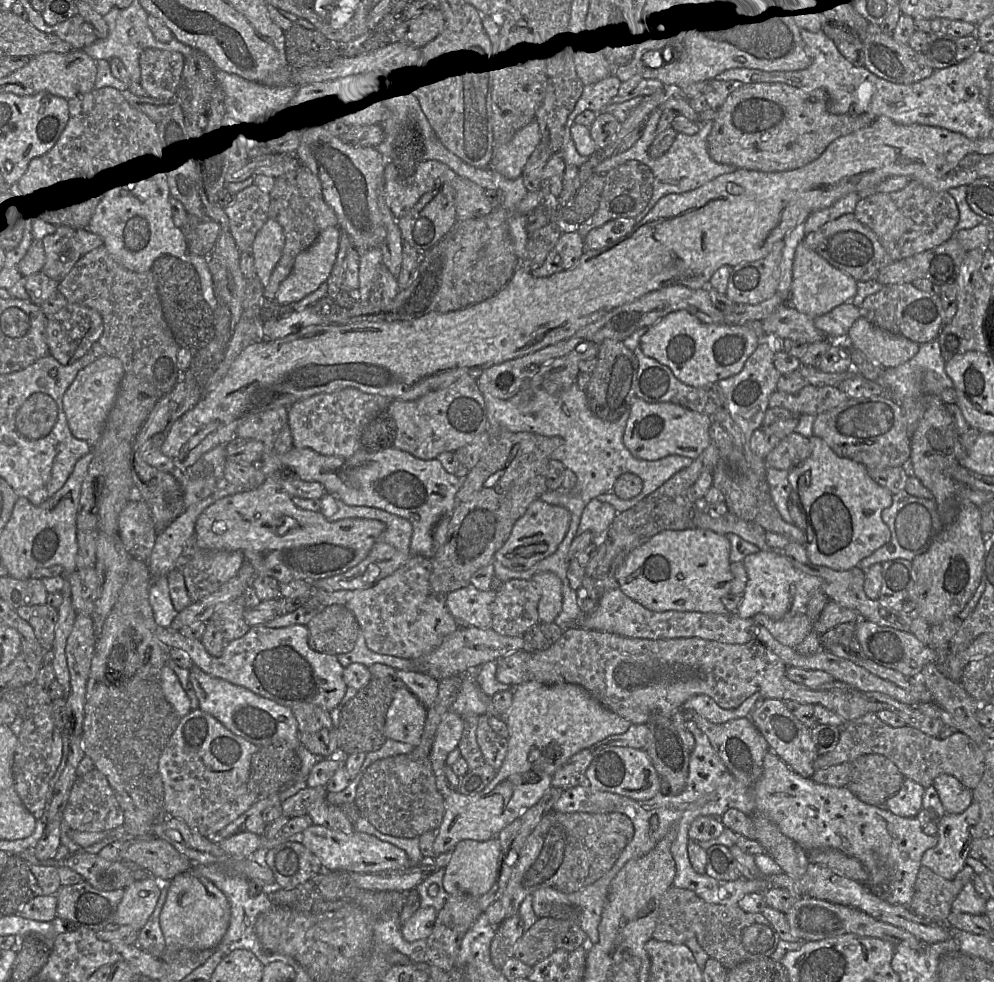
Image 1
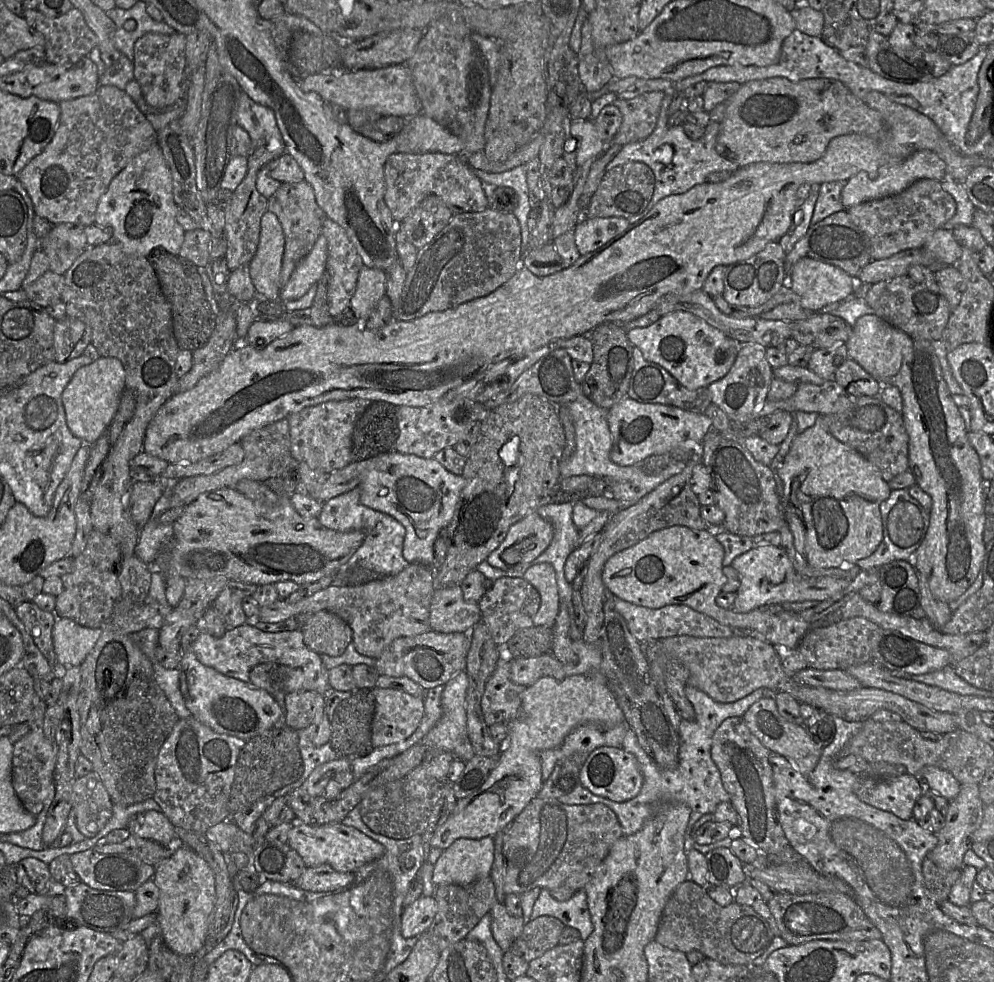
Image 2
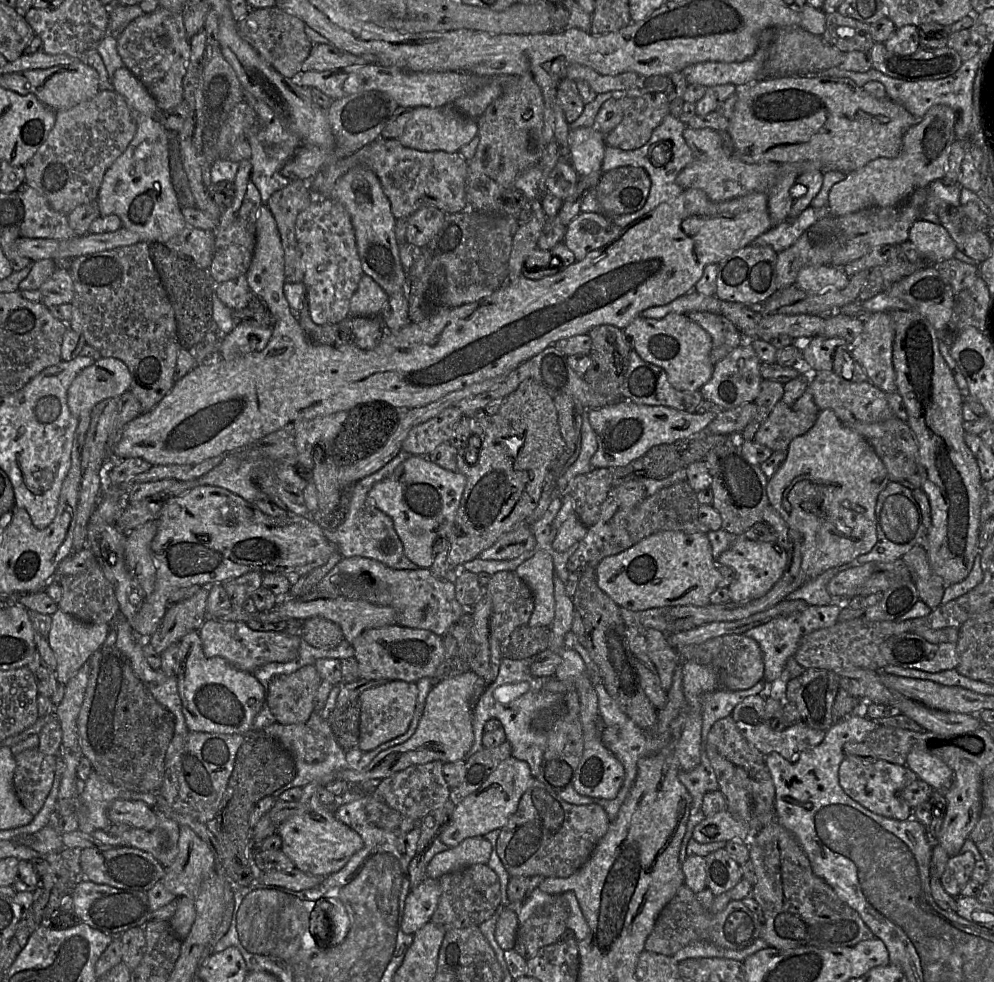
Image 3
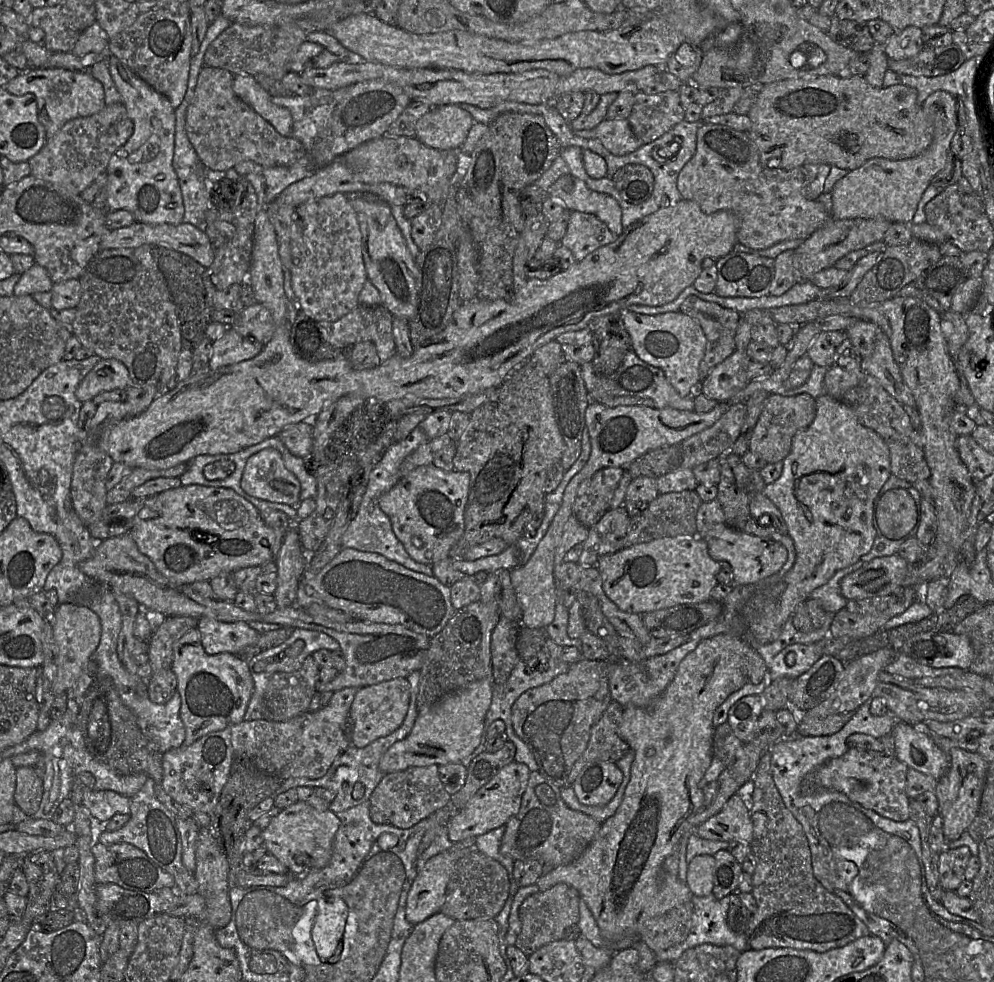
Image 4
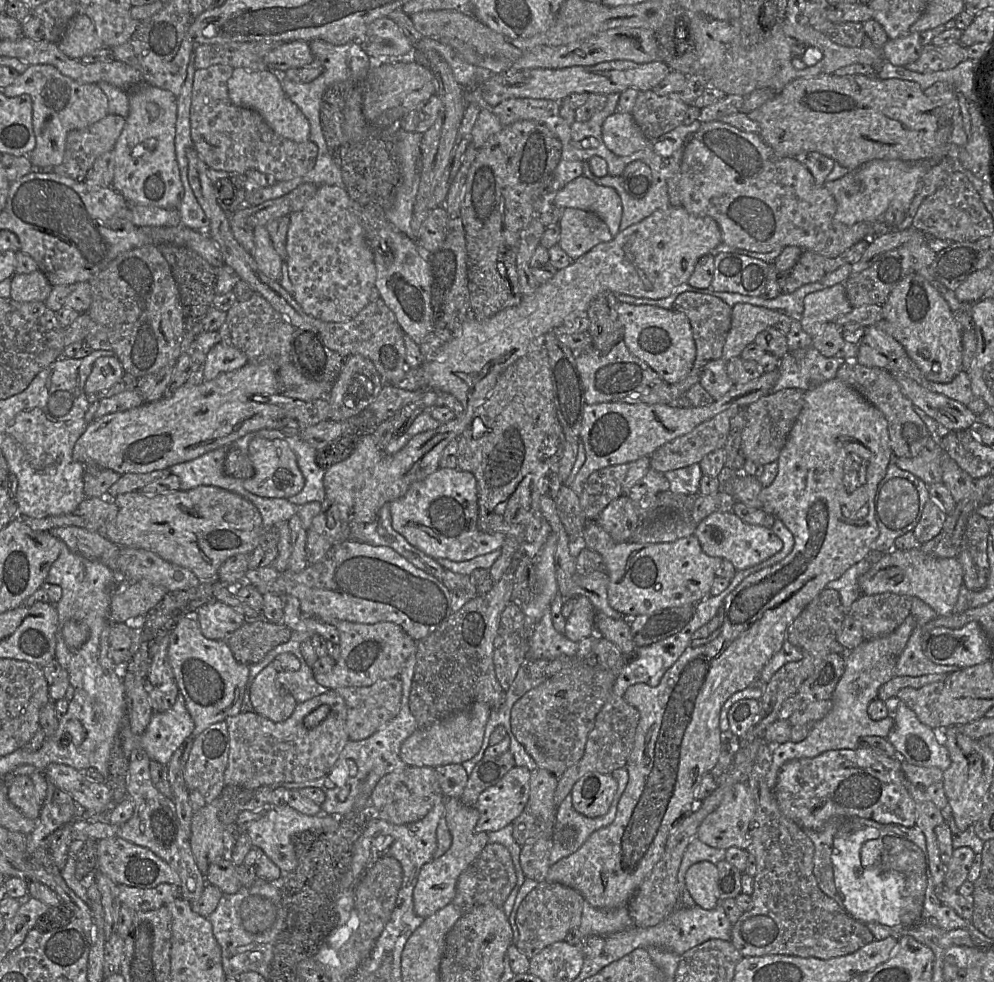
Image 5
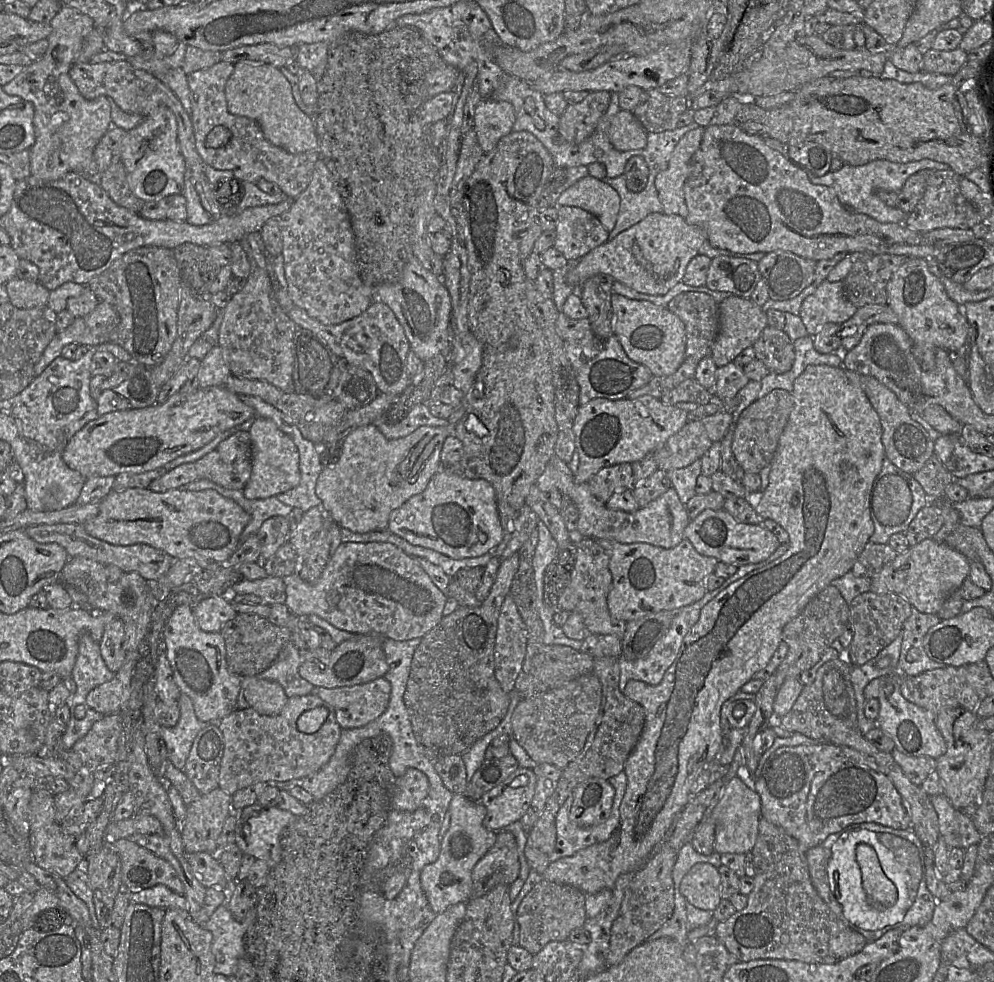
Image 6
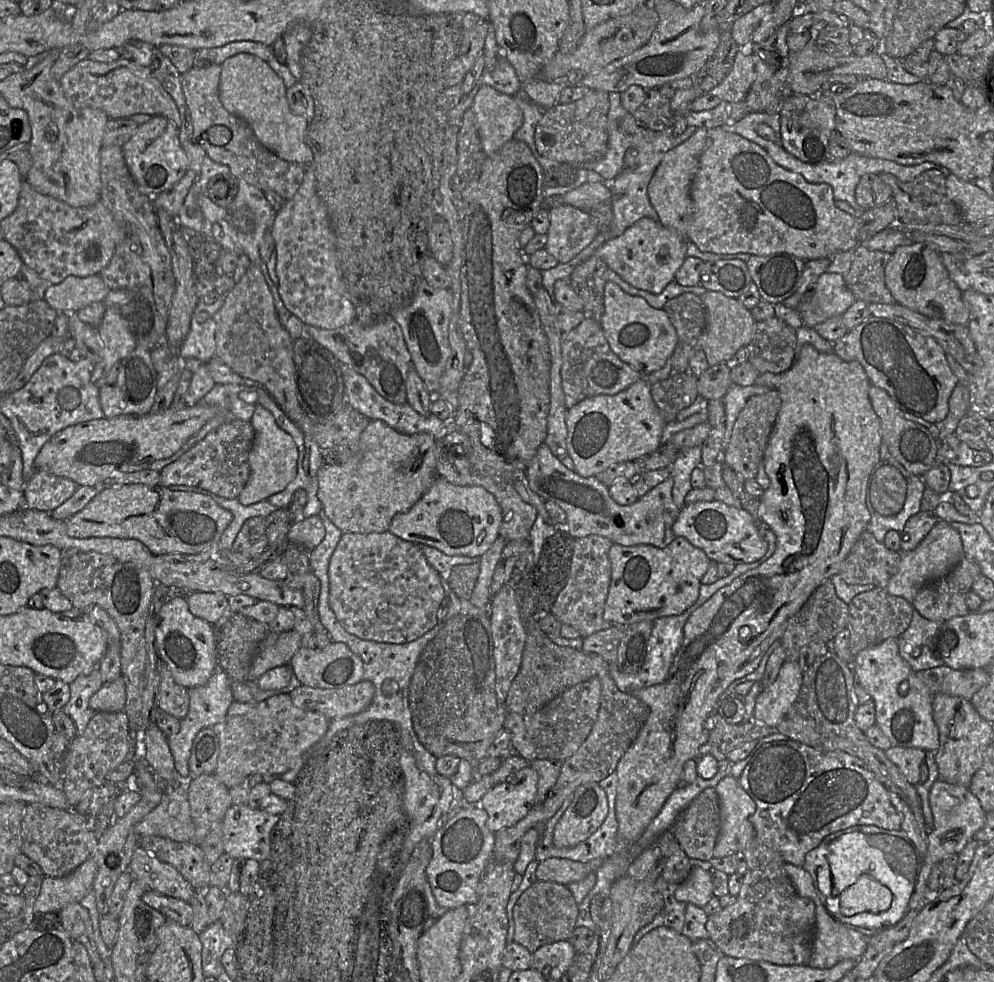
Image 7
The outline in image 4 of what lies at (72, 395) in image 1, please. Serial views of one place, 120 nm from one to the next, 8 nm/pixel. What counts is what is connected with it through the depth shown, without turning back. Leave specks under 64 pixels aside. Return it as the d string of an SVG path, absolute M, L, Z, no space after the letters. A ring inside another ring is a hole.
M101 359L78 385L75 395L82 403L104 391L127 389L131 378L127 367L116 359Z

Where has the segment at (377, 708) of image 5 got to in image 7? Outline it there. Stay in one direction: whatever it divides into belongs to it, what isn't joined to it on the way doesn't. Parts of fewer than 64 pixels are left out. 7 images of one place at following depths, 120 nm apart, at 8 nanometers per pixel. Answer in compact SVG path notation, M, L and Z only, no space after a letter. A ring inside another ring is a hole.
M362 680L359 683L336 689L320 689L301 685L289 693L295 706L323 714L329 720L358 714L369 707L375 694L372 682Z

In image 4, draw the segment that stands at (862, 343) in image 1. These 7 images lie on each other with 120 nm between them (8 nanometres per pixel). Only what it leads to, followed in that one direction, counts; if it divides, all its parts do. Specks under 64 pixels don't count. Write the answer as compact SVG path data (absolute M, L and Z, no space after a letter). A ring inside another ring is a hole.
M882 330L877 334L872 354L862 359L861 369L876 378L899 403L916 407L915 398L894 358L890 340Z

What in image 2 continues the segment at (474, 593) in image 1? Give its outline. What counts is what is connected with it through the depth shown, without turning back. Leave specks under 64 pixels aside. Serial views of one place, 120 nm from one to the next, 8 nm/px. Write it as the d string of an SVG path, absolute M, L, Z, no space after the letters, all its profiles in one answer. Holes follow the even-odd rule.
M460 585L437 587L430 606L430 627L441 633L469 633L482 620L478 602L464 599Z

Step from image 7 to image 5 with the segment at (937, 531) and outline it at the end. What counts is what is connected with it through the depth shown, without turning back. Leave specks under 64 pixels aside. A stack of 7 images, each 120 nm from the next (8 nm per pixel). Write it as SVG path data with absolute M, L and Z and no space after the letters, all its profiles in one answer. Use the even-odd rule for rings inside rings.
M921 548L907 551L892 549L859 578L863 595L894 593L919 598L929 605L938 616L952 614L959 590L963 584L963 569L957 558L939 558L926 555Z

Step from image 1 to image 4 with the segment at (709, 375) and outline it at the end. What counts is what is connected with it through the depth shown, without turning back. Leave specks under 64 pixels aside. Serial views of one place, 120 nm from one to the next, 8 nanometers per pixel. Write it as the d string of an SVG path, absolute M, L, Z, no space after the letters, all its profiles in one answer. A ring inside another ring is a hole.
M623 309L620 316L631 338L631 349L642 361L663 370L680 396L686 397L696 388L701 389L699 365L705 354L707 339L696 320L680 311L647 315Z

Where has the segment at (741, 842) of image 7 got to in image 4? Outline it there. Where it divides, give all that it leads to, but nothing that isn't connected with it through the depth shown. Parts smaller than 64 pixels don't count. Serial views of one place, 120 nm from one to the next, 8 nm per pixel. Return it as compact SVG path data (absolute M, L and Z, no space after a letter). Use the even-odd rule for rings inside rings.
M740 794L733 795L716 815L695 829L698 837L710 841L741 841L750 845L753 824L749 804Z

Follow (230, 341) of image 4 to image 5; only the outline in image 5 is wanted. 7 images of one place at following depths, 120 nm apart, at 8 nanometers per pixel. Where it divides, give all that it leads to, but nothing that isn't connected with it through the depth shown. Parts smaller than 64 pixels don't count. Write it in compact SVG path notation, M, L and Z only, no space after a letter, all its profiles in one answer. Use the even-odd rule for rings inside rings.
M221 340L207 353L204 380L212 380L223 372L237 370L248 363L244 352Z

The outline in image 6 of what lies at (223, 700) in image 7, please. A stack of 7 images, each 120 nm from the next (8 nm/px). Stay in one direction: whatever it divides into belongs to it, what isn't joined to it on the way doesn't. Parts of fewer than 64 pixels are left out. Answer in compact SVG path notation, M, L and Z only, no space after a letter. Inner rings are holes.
M181 694L178 700L178 705L179 705L179 709L180 709L180 717L179 720L177 722L177 724L173 727L163 727L161 726L160 728L160 735L162 737L162 739L165 742L166 745L166 749L167 749L167 759L179 770L184 770L185 764L186 764L186 760L189 756L190 750L192 748L193 742L196 738L196 736L198 735L198 733L205 728L207 725L216 725L216 724L207 724L205 722L200 721L194 711L194 705L193 702L191 700L191 698L189 696L187 696L186 694Z

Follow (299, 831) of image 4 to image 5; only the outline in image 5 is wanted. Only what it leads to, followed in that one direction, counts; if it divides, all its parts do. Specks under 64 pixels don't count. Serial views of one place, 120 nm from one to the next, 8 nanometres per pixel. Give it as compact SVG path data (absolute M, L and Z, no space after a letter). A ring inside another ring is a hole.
M288 805L263 807L266 814L259 820L253 821L246 833L248 834L254 847L257 847L276 864L282 873L291 874L298 865L298 859L292 844L292 837L301 831L309 830L311 832L334 832L339 828L340 817L342 815L318 814L309 816L299 813Z

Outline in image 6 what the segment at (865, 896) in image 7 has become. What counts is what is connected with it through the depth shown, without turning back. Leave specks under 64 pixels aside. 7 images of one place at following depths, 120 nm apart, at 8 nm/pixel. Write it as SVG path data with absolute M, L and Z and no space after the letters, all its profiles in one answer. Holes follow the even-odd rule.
M860 843L856 848L856 859L868 901L878 908L893 905L897 899L897 888L883 872L875 849L869 844Z

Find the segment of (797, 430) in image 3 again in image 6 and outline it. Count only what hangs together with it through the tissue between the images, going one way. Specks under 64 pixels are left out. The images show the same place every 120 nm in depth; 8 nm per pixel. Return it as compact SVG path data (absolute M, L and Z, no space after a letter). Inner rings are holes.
M773 389L742 411L734 428L732 451L745 473L759 473L770 464L793 406L794 399L790 392L785 389Z

